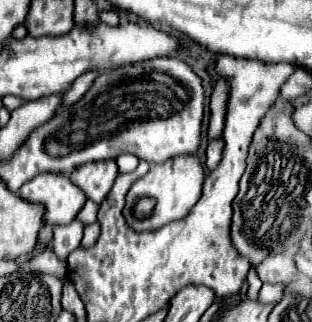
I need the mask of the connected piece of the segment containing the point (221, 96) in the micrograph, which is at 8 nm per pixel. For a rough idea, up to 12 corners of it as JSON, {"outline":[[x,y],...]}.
{"outline":[[219,77],[211,95],[209,139],[219,137],[225,123],[229,83]]}

